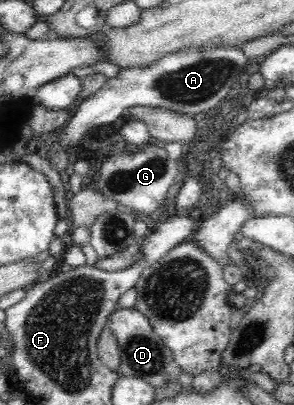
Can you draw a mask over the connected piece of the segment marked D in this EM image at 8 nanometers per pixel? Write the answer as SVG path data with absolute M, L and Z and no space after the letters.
M119 308L111 316L108 327L118 342L118 350L122 359L120 374L129 378L140 378L155 389L159 386L167 386L171 382L177 382L177 378L181 376L181 369L175 365L173 355L153 333L151 324L139 310Z

